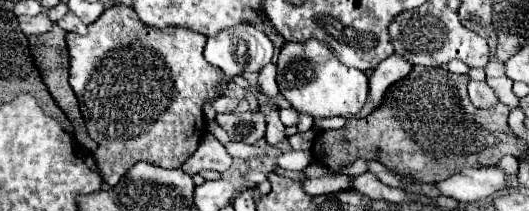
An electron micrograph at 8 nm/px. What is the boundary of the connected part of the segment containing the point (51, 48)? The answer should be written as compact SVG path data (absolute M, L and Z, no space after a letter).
M52 26L52 30L48 30L46 34L42 36L30 36L28 42L30 42L30 50L32 50L32 58L34 58L34 64L42 76L42 82L46 84L48 92L52 94L52 98L56 100L56 104L62 108L62 112L70 118L70 122L74 124L74 136L76 140L88 148L90 152L96 150L96 142L92 142L92 138L88 136L86 128L84 128L84 120L80 118L80 108L78 108L78 102L76 102L76 96L68 84L68 66L70 66L70 58L68 58L68 50L66 50L66 42L64 42L64 36L66 32L60 28L60 26Z

